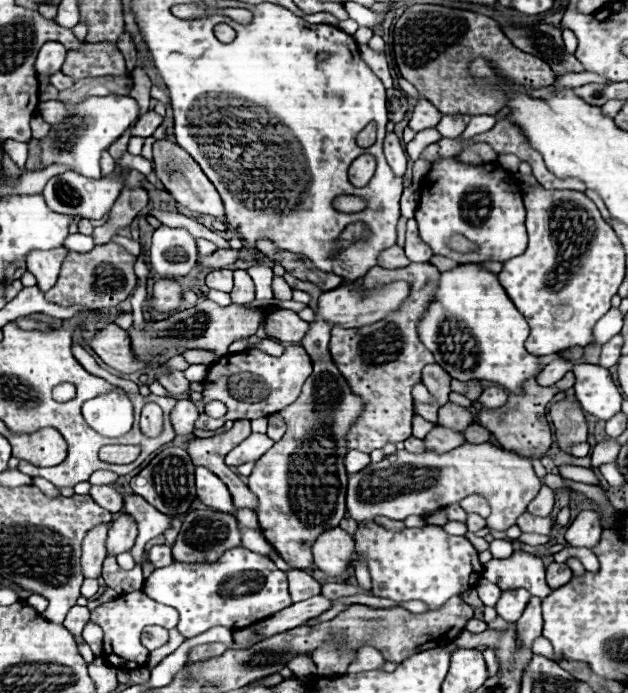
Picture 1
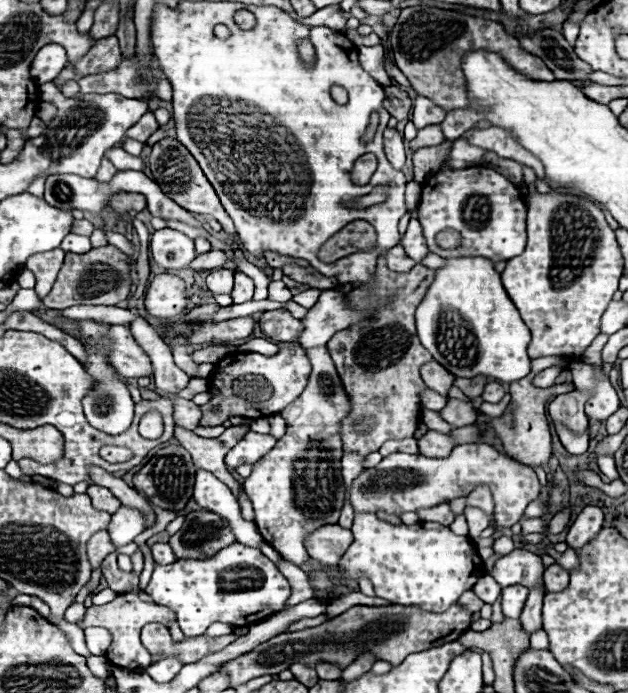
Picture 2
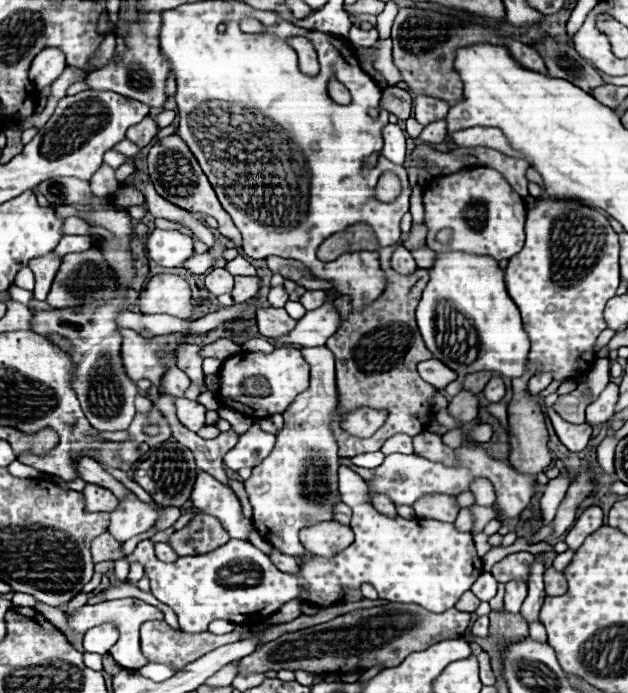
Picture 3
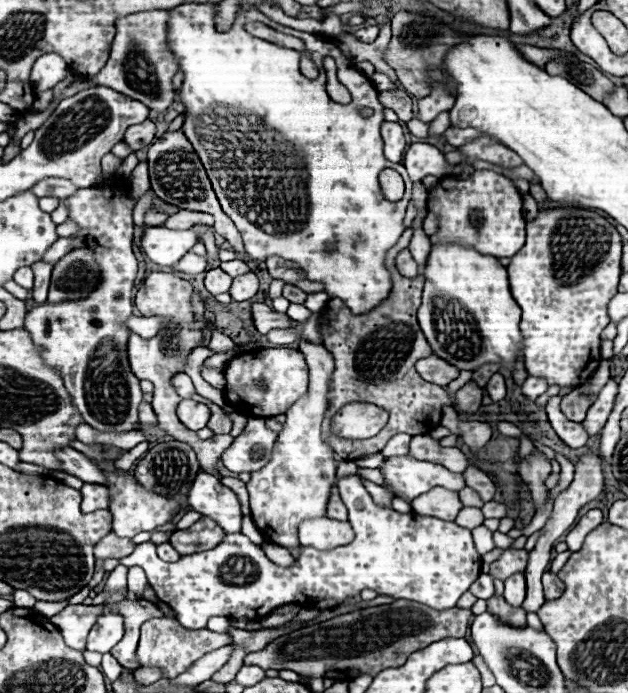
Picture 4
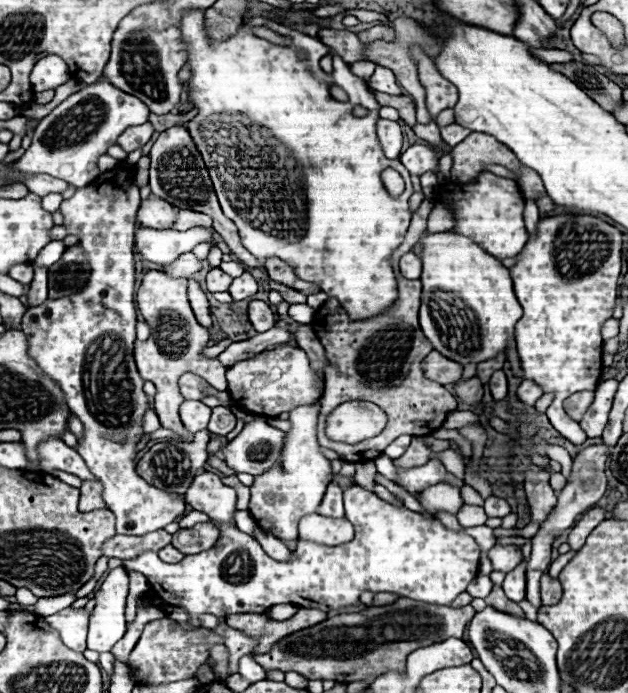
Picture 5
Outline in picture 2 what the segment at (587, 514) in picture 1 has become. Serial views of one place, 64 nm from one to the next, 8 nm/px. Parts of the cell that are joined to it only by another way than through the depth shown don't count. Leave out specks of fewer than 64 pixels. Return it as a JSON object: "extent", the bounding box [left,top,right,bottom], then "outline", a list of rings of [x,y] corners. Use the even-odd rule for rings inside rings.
{"extent":[566,506,604,550],"outline":[[[586,506],[576,520],[572,522],[572,526],[568,528],[566,534],[566,544],[574,550],[586,546],[586,542],[590,542],[590,538],[596,538],[598,530],[602,530],[602,522],[604,522],[604,514],[600,508],[596,506]]]}

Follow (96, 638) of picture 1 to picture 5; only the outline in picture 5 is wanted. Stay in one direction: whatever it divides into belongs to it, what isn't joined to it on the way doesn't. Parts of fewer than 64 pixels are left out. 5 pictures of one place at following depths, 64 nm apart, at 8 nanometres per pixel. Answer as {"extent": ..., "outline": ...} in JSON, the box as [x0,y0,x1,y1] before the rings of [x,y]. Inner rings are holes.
{"extent":[88,566,128,652],"outline":[[[118,566],[108,572],[104,578],[100,590],[96,592],[96,608],[90,616],[90,628],[88,628],[88,648],[96,652],[110,652],[112,646],[124,636],[126,632],[126,620],[124,620],[124,608],[126,608],[126,596],[128,596],[128,572],[124,566]]]}

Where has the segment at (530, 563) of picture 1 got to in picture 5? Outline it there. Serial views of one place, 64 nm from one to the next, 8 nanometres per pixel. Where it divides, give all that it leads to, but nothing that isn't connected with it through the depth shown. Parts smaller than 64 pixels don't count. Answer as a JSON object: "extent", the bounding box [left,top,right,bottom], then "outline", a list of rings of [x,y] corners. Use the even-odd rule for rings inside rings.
{"extent":[488,544,524,574],"outline":[[[496,544],[490,552],[488,552],[490,560],[492,560],[492,566],[494,570],[502,572],[502,574],[508,574],[510,570],[514,570],[518,564],[524,562],[524,556],[520,552],[518,546],[500,546]]]}

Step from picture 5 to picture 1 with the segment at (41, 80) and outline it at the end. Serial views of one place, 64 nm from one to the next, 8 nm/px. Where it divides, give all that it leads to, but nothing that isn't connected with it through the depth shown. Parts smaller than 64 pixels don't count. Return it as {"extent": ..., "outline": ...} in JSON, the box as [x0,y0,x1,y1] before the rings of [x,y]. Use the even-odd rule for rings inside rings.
{"extent":[36,42,66,74],"outline":[[[46,42],[40,52],[38,52],[38,58],[36,58],[36,72],[38,74],[56,74],[62,64],[64,64],[64,58],[66,58],[66,48],[60,44],[60,42]]]}

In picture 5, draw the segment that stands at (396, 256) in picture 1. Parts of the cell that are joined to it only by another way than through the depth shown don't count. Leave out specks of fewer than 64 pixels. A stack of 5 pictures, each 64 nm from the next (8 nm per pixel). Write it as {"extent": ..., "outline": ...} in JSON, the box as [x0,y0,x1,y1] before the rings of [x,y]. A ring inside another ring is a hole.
{"extent":[400,252,422,280],"outline":[[[408,252],[400,258],[400,272],[402,272],[404,278],[416,280],[416,278],[420,278],[420,270],[422,270],[422,262],[412,252]]]}

